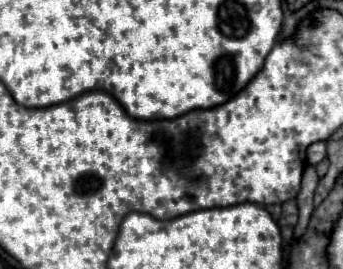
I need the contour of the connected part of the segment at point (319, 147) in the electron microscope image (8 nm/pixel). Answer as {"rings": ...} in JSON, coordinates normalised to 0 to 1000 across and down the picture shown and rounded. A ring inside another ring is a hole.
{"rings":[[[918,524],[913,539],[901,539],[901,554],[895,554],[895,613],[924,621],[948,584],[953,584],[953,532],[948,524]]]}

